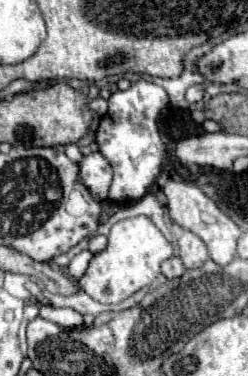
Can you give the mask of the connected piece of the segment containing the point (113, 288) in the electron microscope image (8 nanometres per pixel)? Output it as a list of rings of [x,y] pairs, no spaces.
[[[136,216],[120,220],[112,226],[108,234],[108,246],[94,254],[86,274],[78,280],[82,290],[102,302],[102,304],[118,304],[132,296],[134,292],[150,286],[160,274],[160,266],[164,260],[174,256],[172,244],[164,238],[164,234],[156,228],[156,224],[148,216]]]

